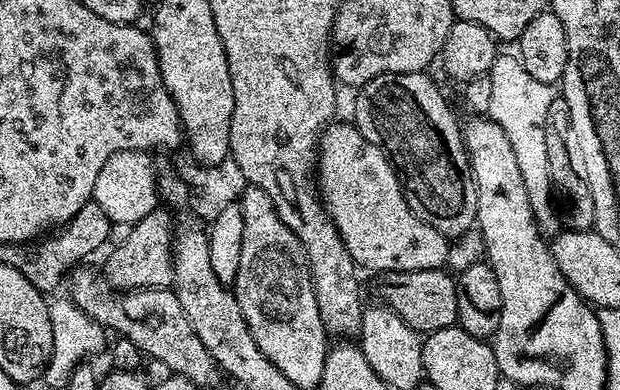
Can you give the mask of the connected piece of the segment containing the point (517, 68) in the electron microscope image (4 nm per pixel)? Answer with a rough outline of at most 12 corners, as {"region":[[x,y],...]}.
{"region":[[497,56],[489,119],[508,134],[524,194],[547,237],[560,226],[550,177],[553,84]]}

